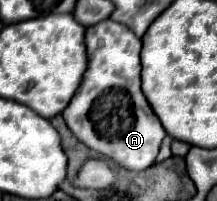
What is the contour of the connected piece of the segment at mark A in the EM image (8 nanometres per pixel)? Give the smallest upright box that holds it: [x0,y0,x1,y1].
[62,19,166,169]

